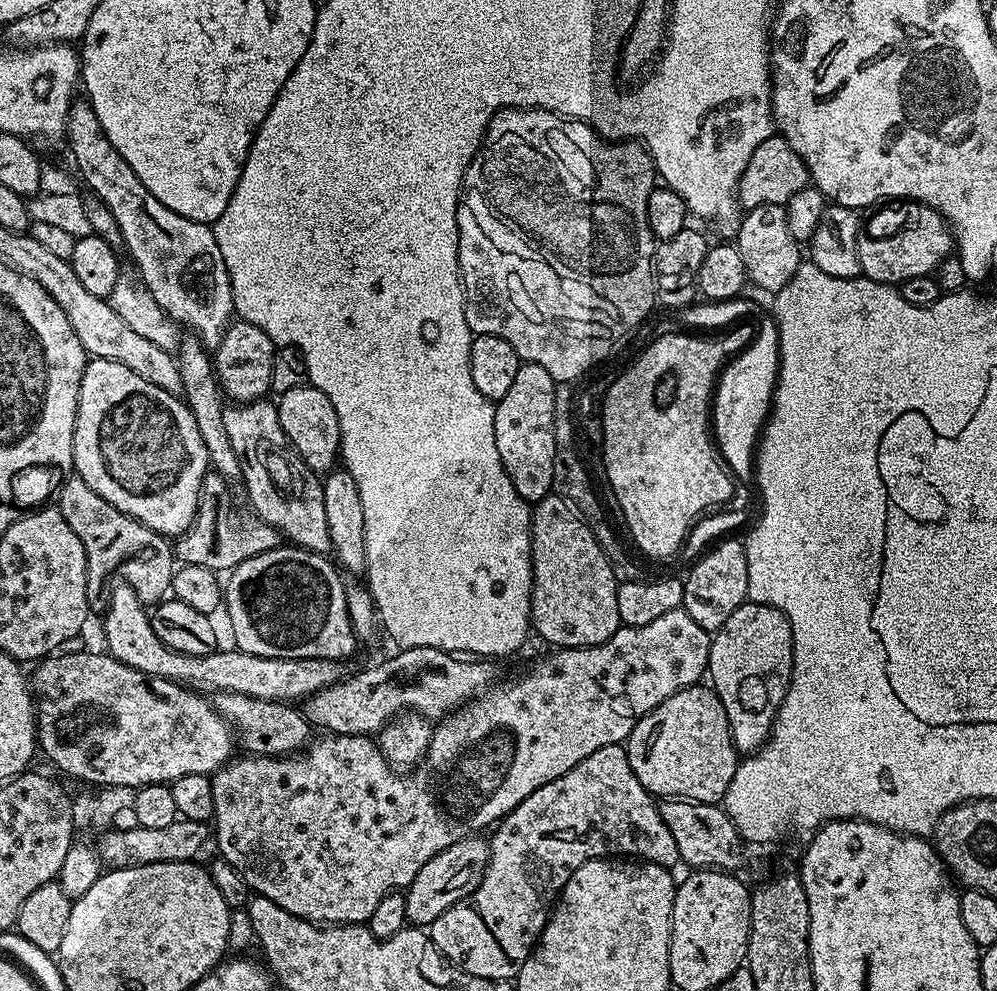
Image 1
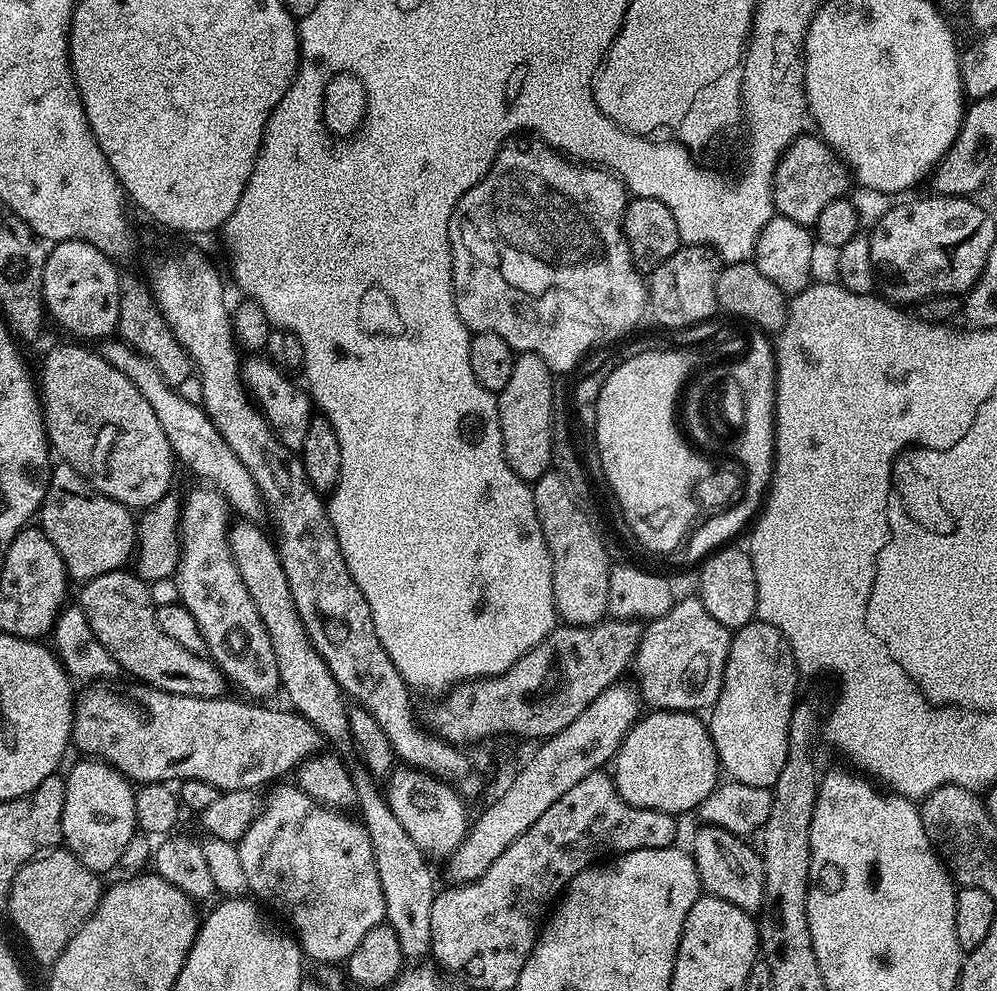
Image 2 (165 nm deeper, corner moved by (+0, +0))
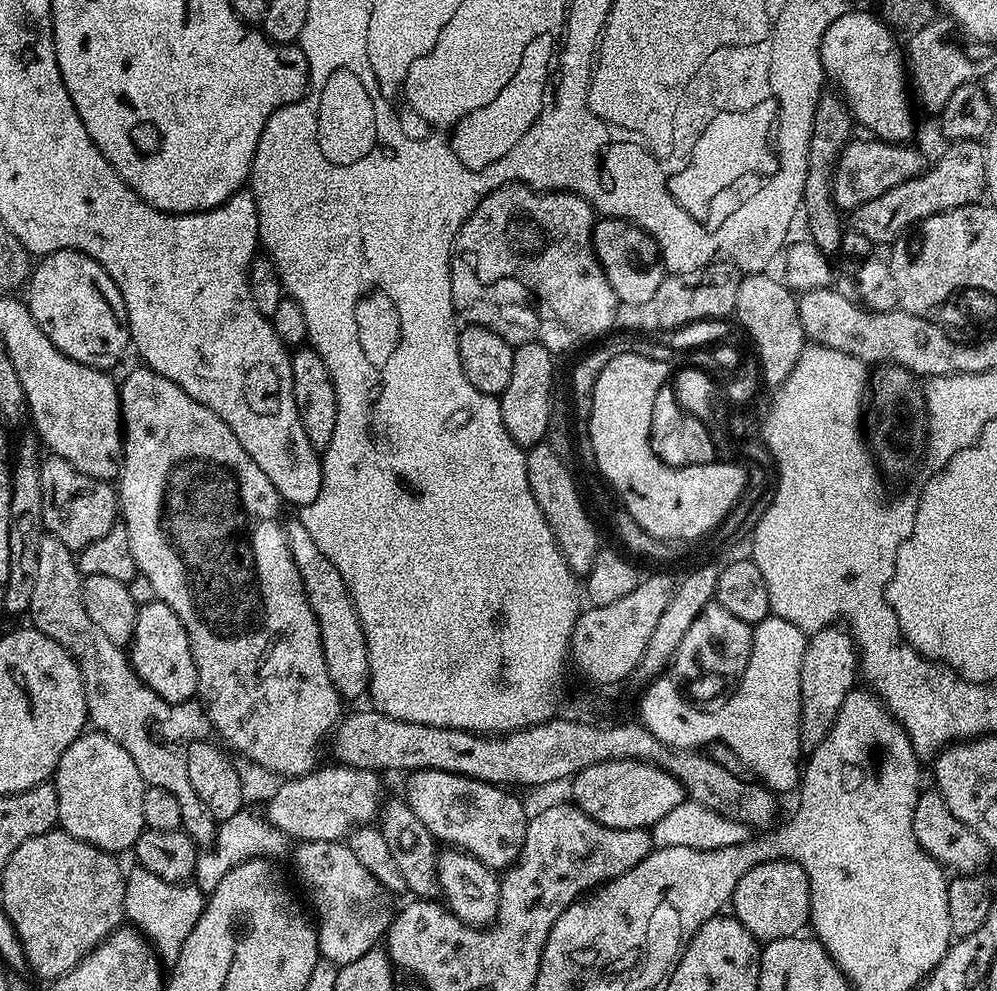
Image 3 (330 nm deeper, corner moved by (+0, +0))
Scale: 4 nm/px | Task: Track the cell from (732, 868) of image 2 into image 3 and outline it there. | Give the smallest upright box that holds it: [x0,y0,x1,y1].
[730,860,810,941]

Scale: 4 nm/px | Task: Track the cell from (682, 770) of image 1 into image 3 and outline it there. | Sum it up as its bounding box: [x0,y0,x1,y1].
[571,760,686,829]

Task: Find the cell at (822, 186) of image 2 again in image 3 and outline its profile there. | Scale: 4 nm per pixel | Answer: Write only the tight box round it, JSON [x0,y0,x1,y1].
[834,139,926,210]

